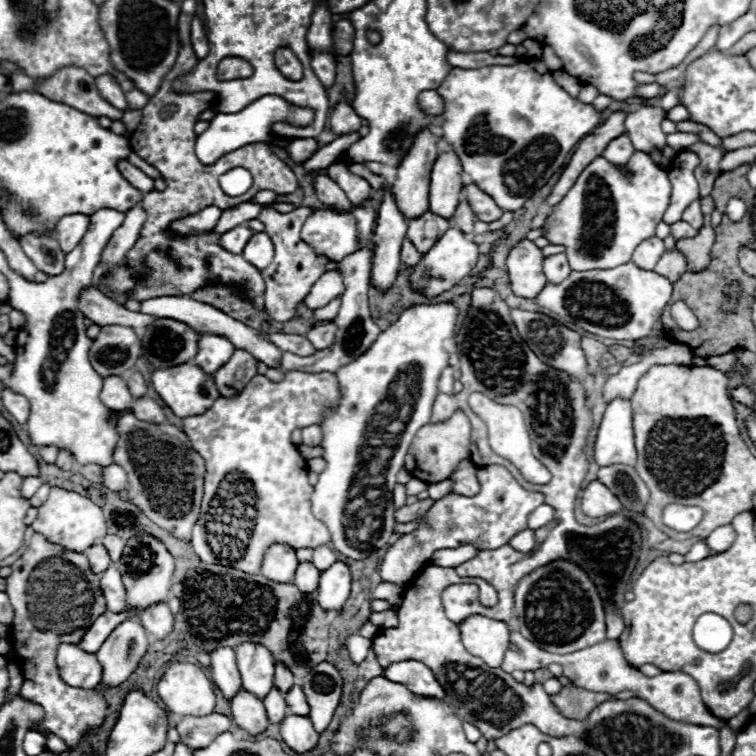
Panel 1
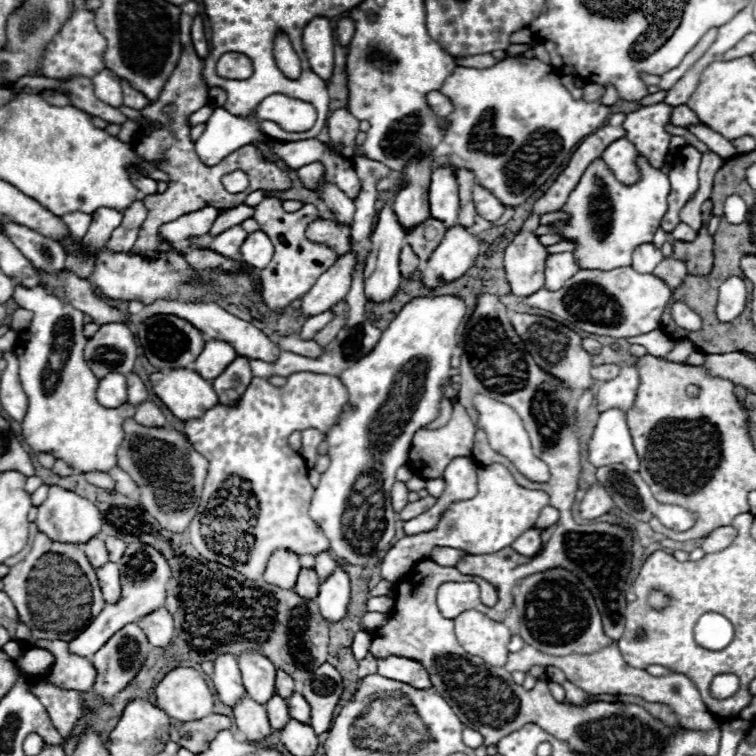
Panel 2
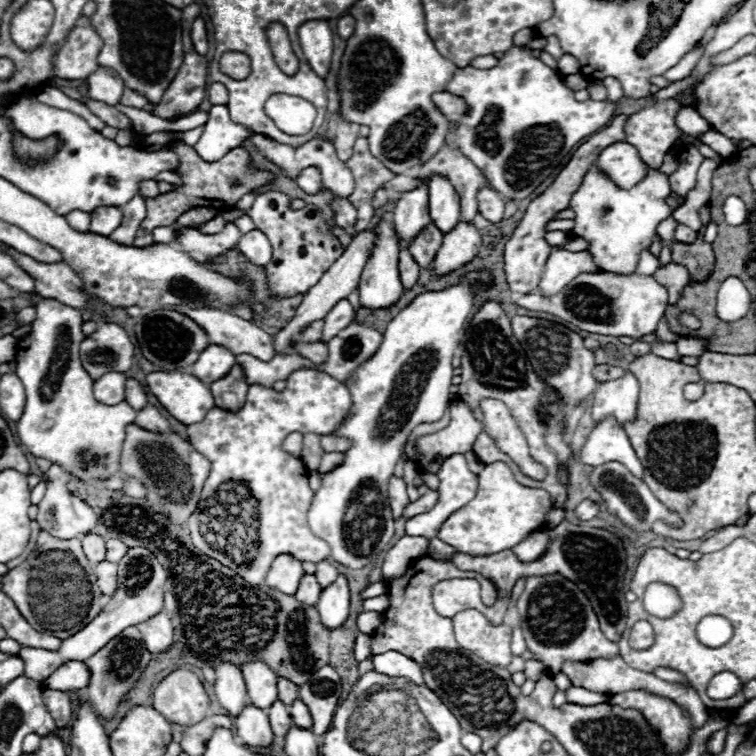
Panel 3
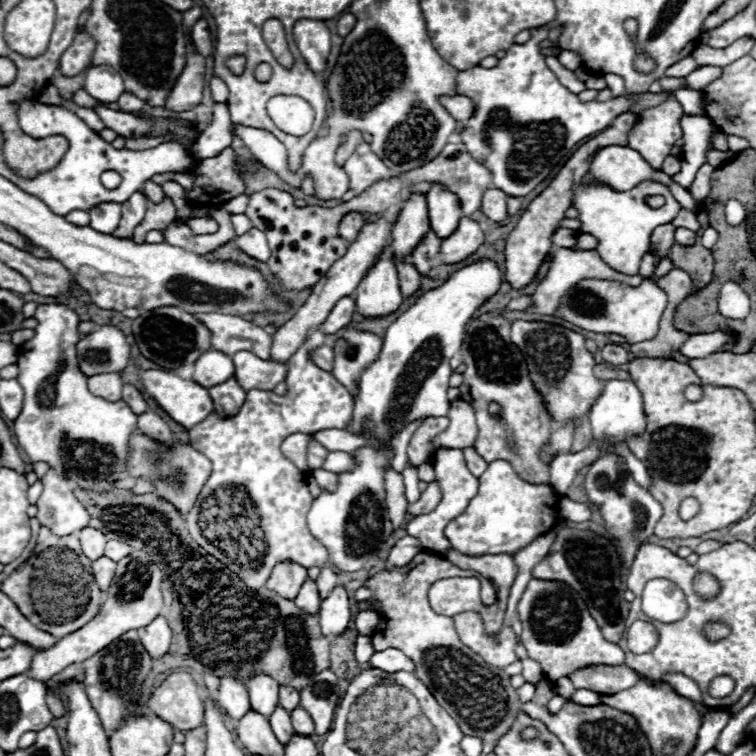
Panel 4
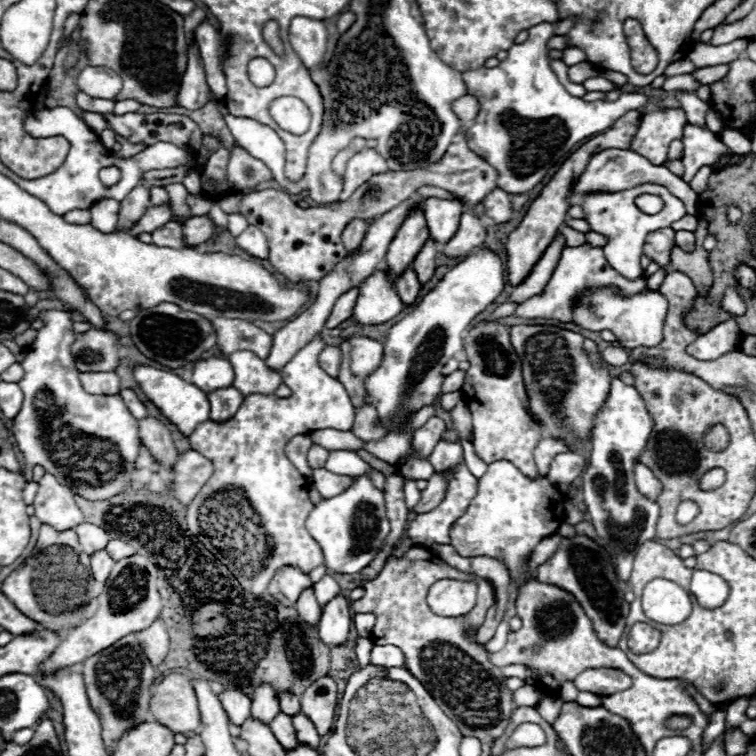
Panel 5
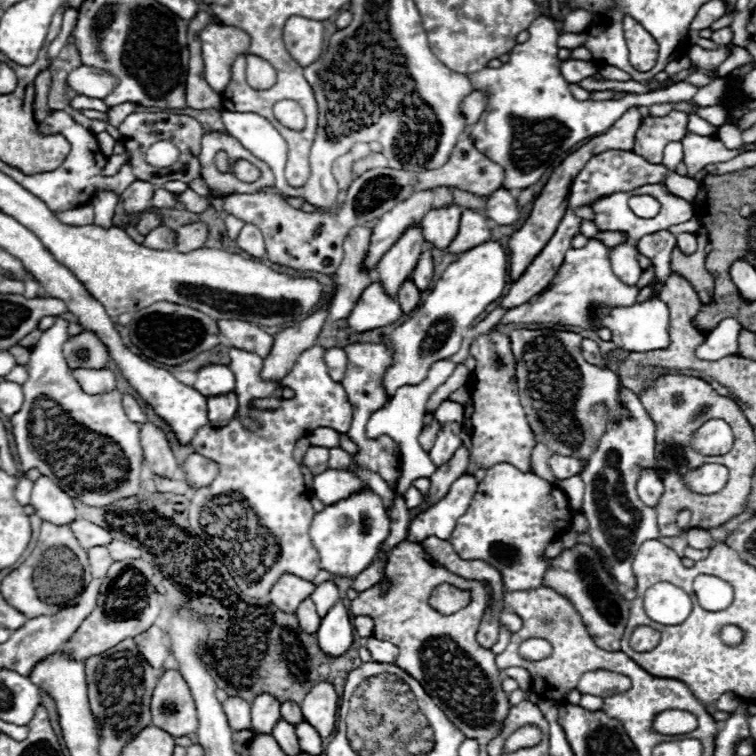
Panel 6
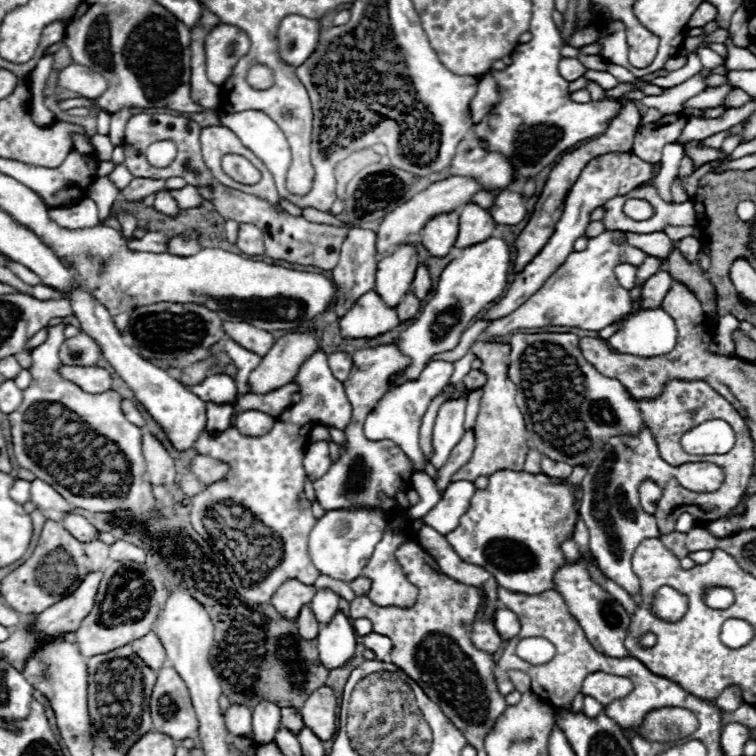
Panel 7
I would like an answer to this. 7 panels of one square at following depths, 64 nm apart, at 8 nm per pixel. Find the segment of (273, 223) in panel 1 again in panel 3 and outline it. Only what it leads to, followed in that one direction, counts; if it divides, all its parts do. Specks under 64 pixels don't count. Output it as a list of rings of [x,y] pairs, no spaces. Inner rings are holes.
[[[282,192],[258,194],[248,216],[256,228],[262,230],[272,244],[272,262],[266,266],[266,282],[274,298],[292,298],[306,294],[322,274],[342,256],[344,246],[332,234],[332,228],[324,222],[322,212],[314,204],[306,204],[302,210],[290,210],[290,196]]]

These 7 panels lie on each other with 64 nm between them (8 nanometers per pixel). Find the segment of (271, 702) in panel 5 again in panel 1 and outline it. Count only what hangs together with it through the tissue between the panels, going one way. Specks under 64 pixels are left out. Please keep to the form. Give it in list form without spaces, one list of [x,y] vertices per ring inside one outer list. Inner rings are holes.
[[[242,642],[236,648],[236,660],[242,686],[258,698],[264,698],[270,686],[274,686],[274,658],[270,650],[256,642]]]

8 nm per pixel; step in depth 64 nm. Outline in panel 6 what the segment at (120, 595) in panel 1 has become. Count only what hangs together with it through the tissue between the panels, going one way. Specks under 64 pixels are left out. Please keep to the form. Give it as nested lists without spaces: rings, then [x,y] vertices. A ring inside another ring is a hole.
[[[94,546],[88,550],[88,558],[90,558],[90,572],[94,578],[104,578],[110,564],[112,564],[112,558],[106,550],[106,546]]]

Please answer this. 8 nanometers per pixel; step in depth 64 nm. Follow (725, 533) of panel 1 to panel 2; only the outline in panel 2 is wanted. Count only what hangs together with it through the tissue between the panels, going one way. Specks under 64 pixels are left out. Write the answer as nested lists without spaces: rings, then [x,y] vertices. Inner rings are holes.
[[[720,526],[720,528],[712,530],[710,536],[704,538],[702,548],[707,554],[719,552],[724,550],[726,546],[730,546],[734,538],[736,538],[736,530],[732,526]]]

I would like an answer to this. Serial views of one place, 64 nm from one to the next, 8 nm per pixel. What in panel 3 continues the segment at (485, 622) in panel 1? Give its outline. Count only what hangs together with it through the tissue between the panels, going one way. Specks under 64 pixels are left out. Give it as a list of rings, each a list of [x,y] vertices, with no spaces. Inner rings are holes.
[[[474,609],[462,610],[452,620],[456,640],[464,650],[478,654],[492,666],[506,668],[510,664],[510,630],[503,630],[501,625],[491,626],[485,616]]]

